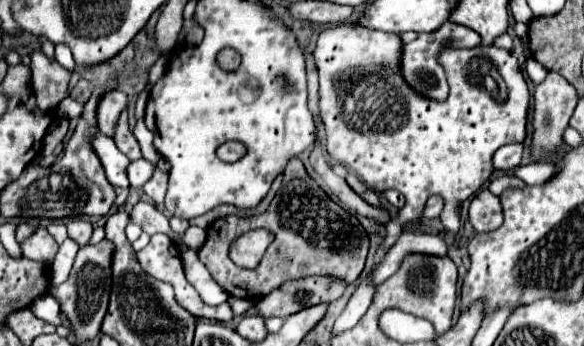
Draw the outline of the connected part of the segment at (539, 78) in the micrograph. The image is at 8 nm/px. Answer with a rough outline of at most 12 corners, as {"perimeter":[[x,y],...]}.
{"perimeter":[[536,59],[526,61],[526,73],[532,83],[544,81],[548,69]]}

